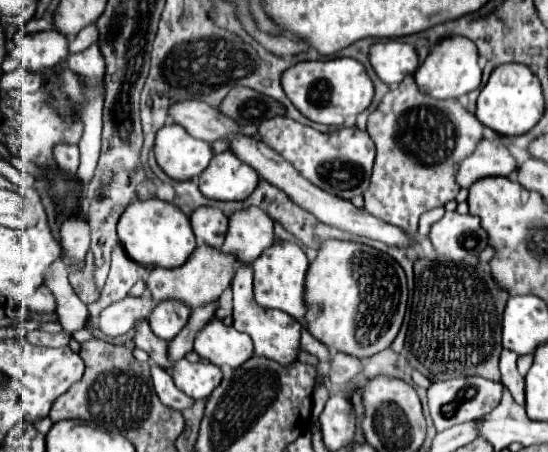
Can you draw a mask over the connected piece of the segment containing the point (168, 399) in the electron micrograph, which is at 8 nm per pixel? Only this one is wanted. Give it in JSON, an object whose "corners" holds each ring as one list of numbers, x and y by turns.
{"corners":[[151,366,151,374,153,374,153,382,155,382,155,392,157,392,157,396,159,396,159,400,165,404,165,406,169,406,169,408,173,408,173,410,185,410,185,408,189,408,189,406,193,406,193,398,189,398,187,394,183,394,175,384,173,384,173,378,171,378,171,374,167,372,167,370,163,370,163,368,159,368,159,366]]}

